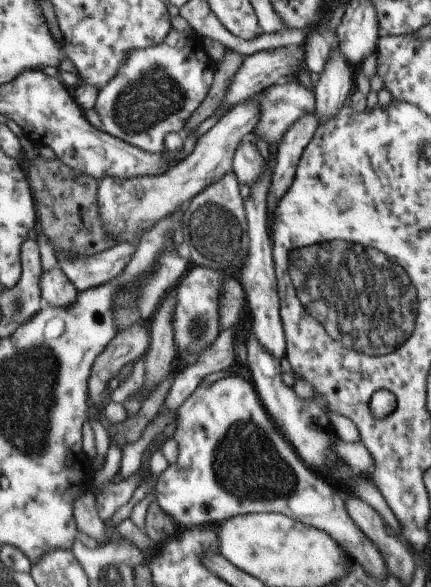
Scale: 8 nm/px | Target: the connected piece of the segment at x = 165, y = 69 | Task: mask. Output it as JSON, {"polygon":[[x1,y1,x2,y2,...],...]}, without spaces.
{"polygon":[[172,28,157,46,132,50,120,63,114,78,96,95,93,109,101,121,102,130,146,153,163,152,163,136,168,132,181,134,186,120,205,98,212,83,215,62,203,50,200,39,196,34,182,35]]}

